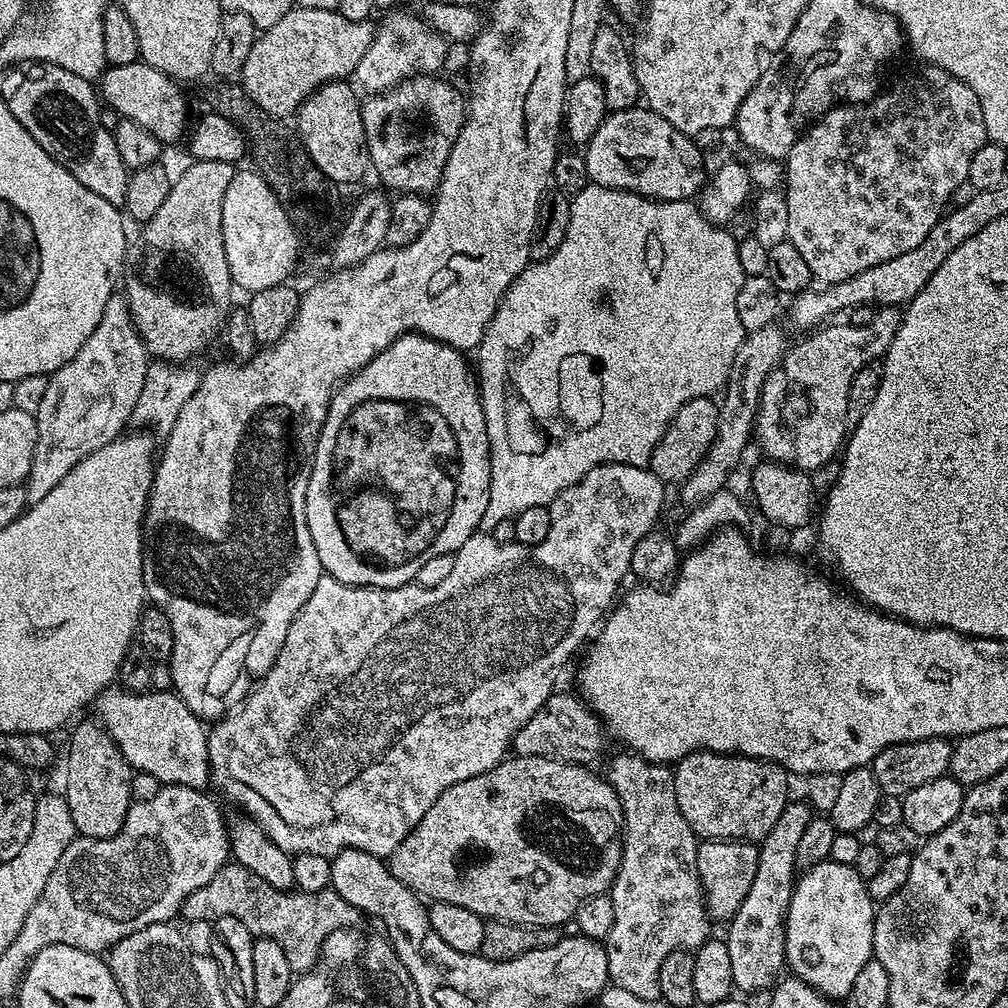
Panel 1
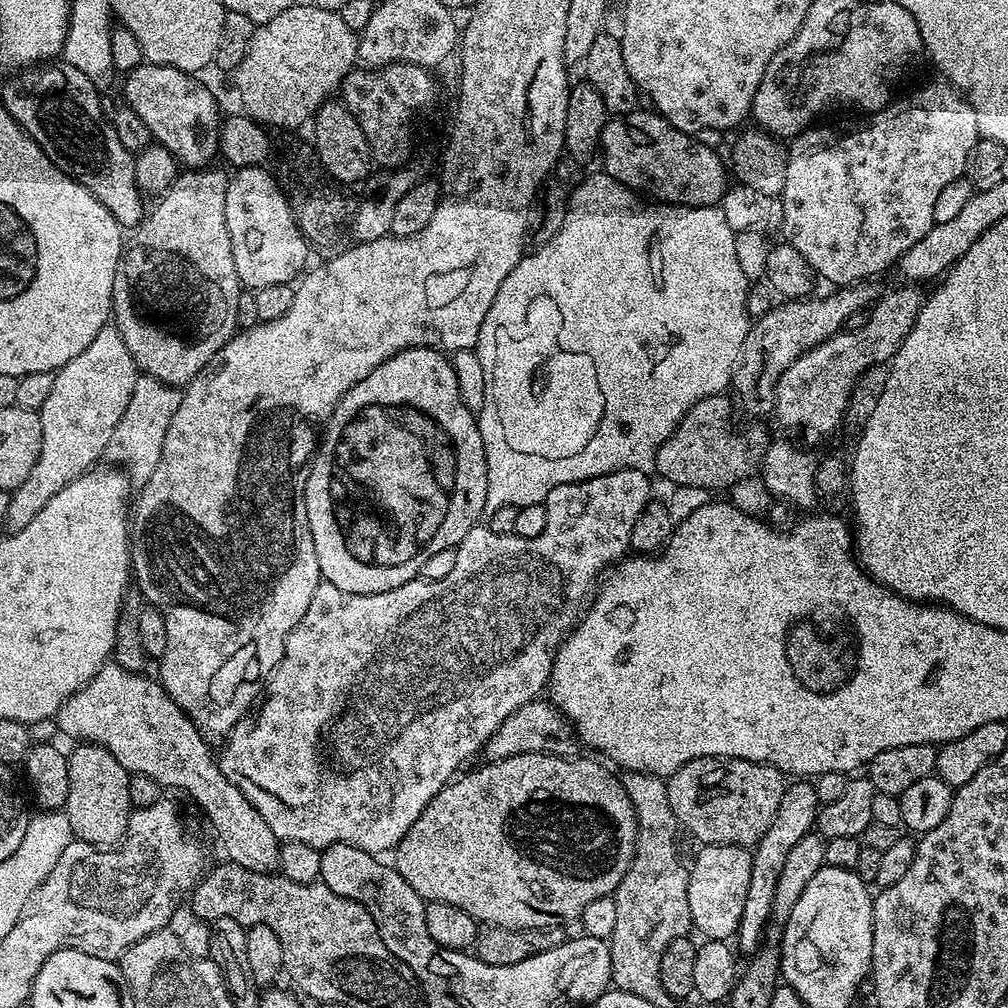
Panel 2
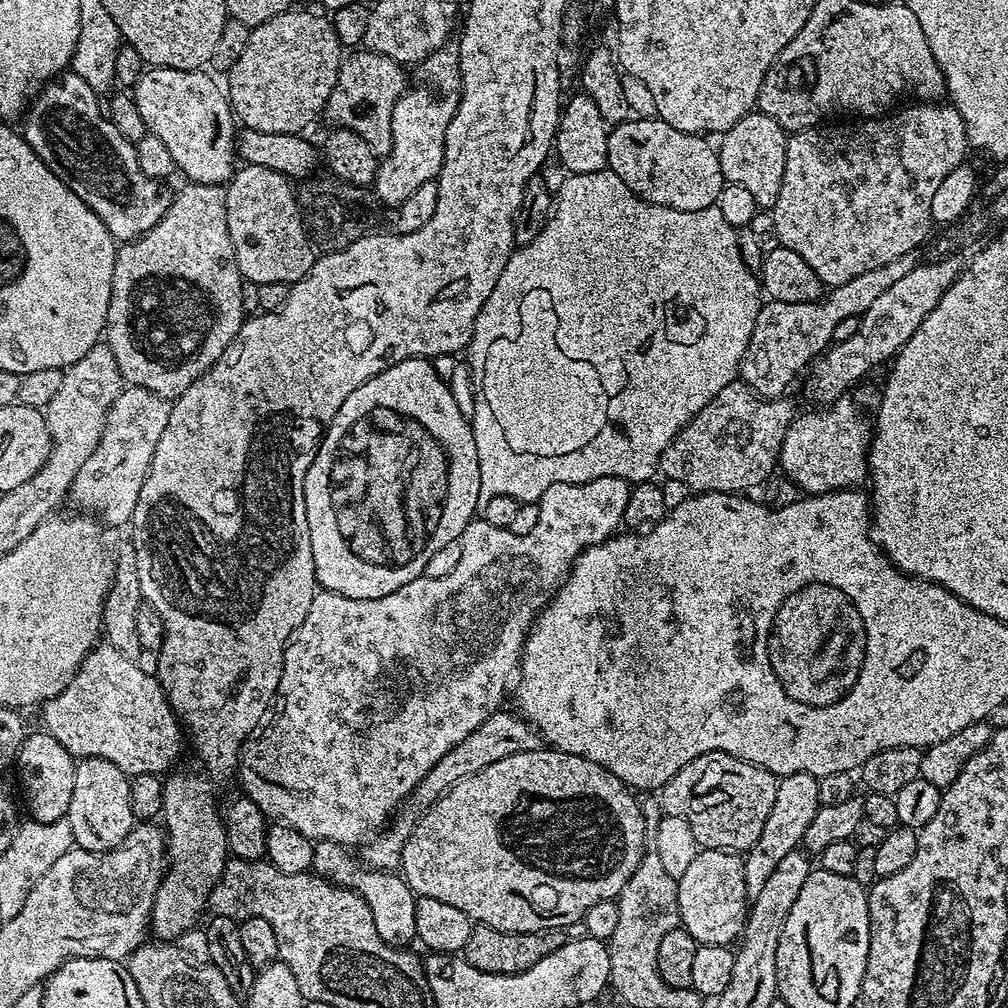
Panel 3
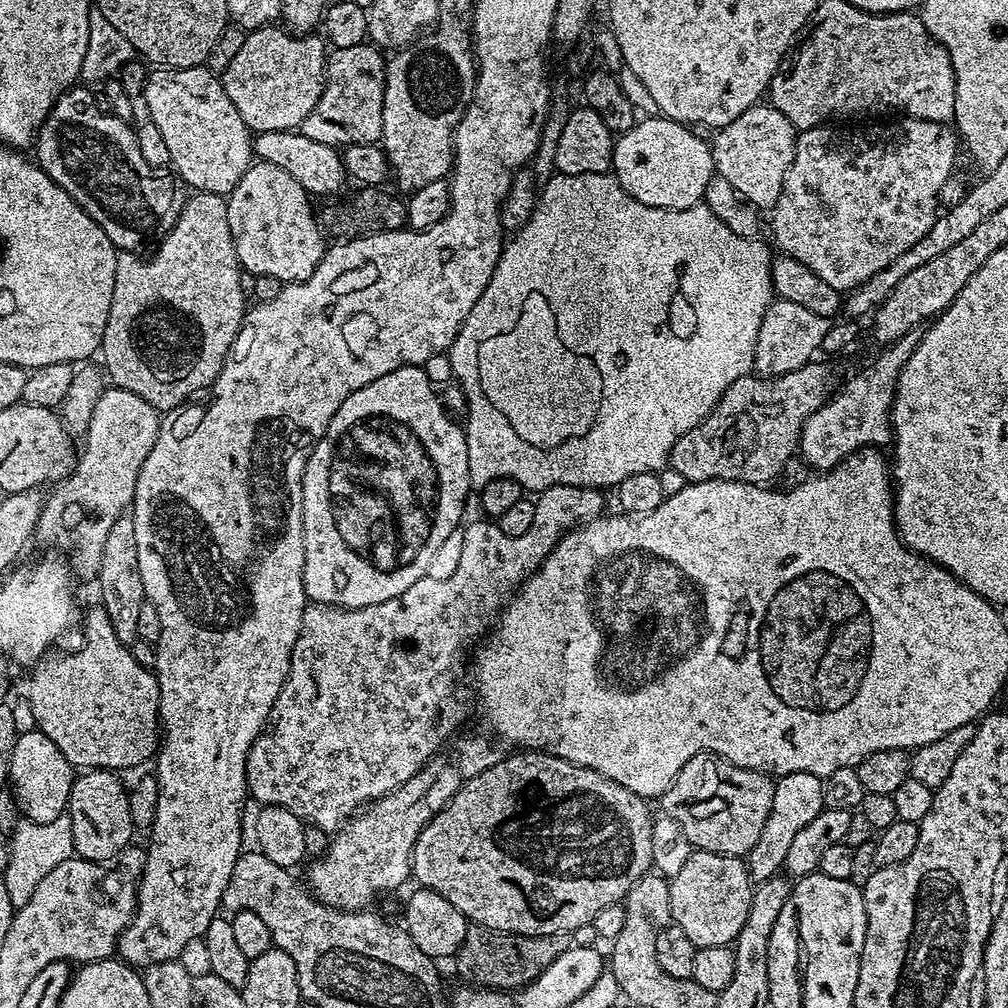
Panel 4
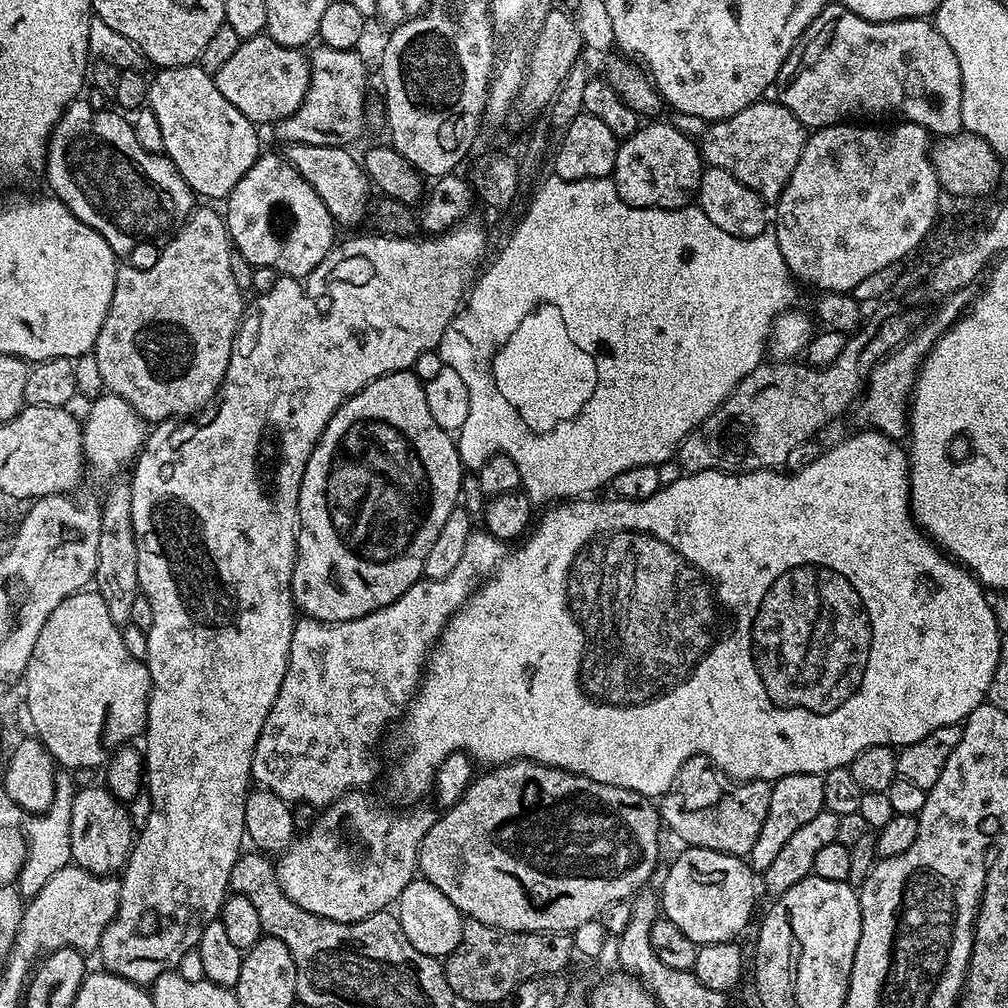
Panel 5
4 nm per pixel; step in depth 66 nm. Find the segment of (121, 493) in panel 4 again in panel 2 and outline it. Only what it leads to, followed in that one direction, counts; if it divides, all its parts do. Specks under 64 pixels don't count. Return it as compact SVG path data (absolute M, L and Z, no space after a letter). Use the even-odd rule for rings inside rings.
M137 375L126 414L122 414L118 426L114 426L114 434L104 451L107 463L123 469L129 481L137 480L140 486L146 483L150 474L154 474L154 466L158 466L158 458L162 458L166 430L170 426L170 418L174 418L178 410L181 395L179 387L163 384L153 376Z

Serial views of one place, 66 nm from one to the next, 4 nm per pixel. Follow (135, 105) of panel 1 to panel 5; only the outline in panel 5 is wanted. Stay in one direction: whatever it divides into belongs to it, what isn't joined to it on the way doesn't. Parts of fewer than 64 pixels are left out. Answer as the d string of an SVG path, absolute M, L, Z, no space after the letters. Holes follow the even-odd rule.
M199 63L178 66L177 68L159 69L151 77L148 85L147 107L152 109L154 118L158 118L158 127L162 129L162 142L165 143L163 155L172 159L174 166L182 174L182 178L192 188L197 197L205 196L205 201L223 201L231 196L234 186L254 166L261 156L260 140L256 137L257 125L246 119L226 98L222 98L222 90L218 90L213 73L201 68Z

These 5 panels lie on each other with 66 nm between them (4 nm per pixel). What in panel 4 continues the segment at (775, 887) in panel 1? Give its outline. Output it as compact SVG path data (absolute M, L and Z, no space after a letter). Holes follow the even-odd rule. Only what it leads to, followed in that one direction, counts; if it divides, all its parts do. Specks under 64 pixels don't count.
M795 772L779 777L775 781L775 786L774 806L770 806L770 818L766 818L766 826L762 826L762 838L758 838L758 842L754 842L754 846L746 857L749 877L756 882L770 879L771 876L777 875L783 869L786 853L790 850L794 837L798 835L798 830L802 830L802 826L808 825L813 818L818 818L818 814L825 809L824 781L821 777L809 772Z

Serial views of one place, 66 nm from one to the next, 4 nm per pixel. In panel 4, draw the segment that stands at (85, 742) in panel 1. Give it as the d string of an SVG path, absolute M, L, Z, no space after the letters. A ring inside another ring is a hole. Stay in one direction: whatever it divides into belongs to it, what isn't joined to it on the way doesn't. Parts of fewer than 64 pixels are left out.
M93 768L81 771L72 781L66 815L72 827L72 846L81 860L112 860L132 840L128 788L116 776L115 771Z

